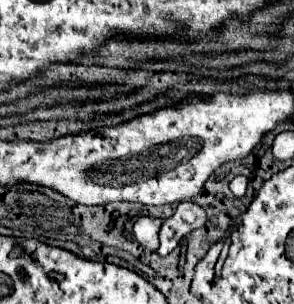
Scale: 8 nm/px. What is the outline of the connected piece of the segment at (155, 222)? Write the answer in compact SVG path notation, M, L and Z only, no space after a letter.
M148 216L138 218L136 224L134 224L136 240L148 250L158 250L158 246L160 246L160 242L158 242L160 224L162 224L160 218L148 218Z

